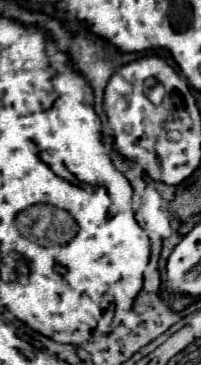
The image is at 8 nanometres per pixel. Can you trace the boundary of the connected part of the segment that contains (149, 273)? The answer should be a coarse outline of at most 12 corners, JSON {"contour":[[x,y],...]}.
{"contour":[[153,258],[145,270],[143,290],[159,290],[161,274]]}

